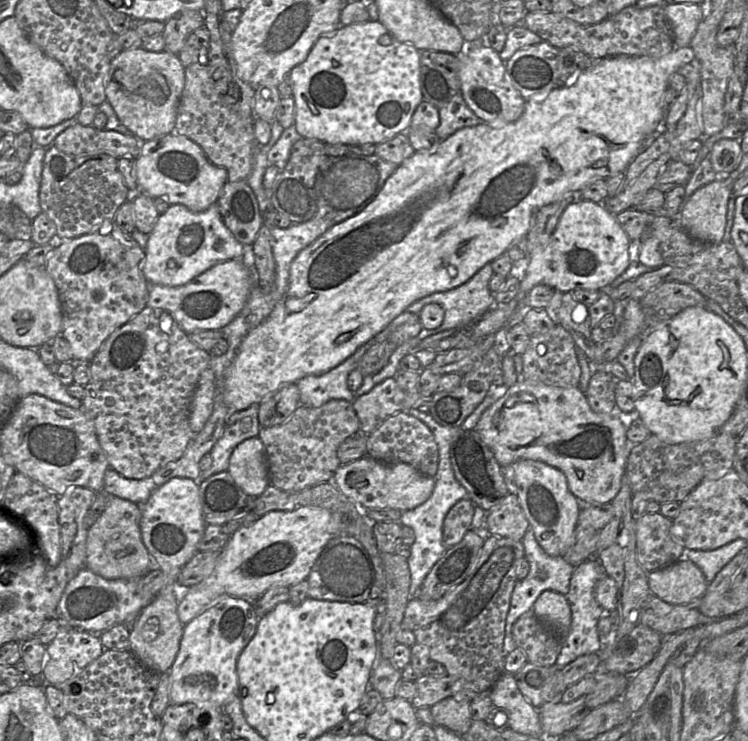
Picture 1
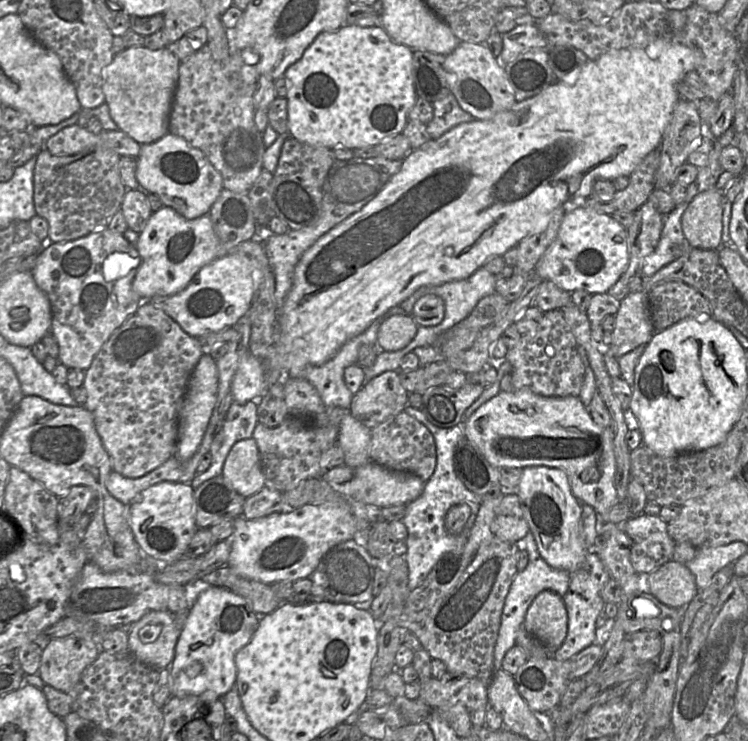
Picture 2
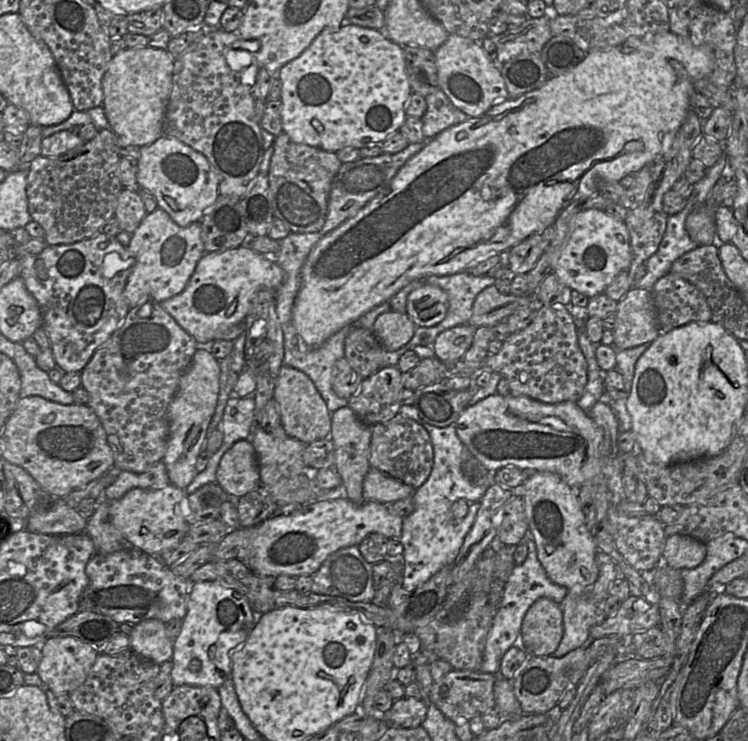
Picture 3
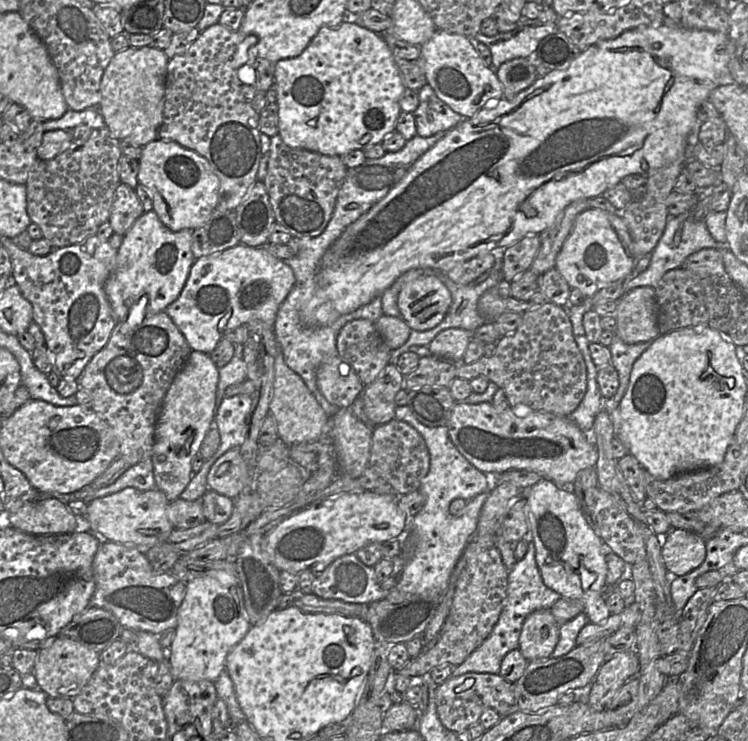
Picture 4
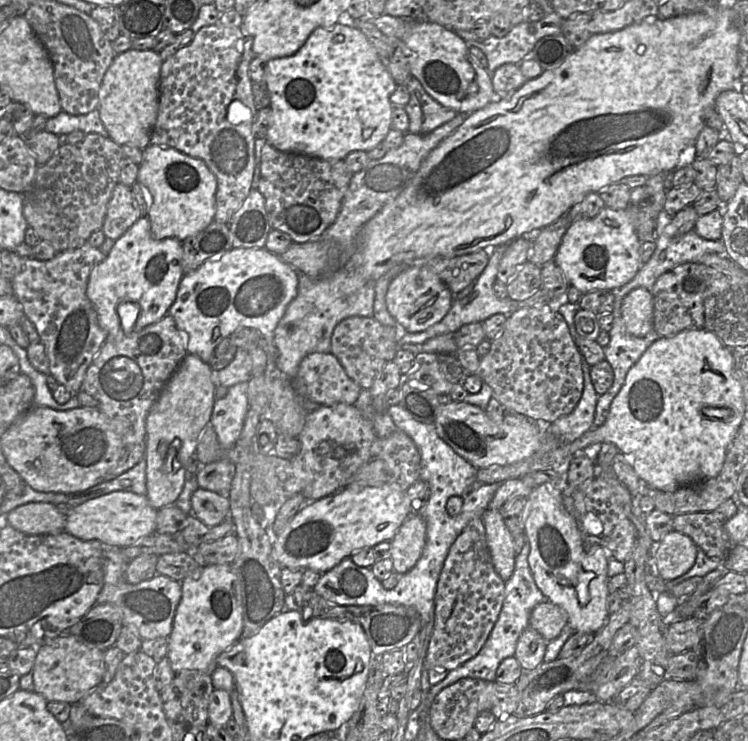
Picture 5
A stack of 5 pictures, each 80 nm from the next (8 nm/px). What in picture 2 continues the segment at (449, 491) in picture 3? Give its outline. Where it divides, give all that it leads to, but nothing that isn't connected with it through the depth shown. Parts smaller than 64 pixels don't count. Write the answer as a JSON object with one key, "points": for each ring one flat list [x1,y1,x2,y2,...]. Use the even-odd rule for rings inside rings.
{"points":[[406,406,404,412,417,419,433,435,436,446,436,468,431,478,425,483,422,494,406,505,406,512,402,518,408,536,405,540,407,553,405,559,408,564,408,589,417,588,430,573,437,562,447,553,454,550,463,550,468,539,468,534,480,509,483,497,470,491,458,478,454,469,455,447,464,438,464,424,461,421,451,428,440,428,432,424,418,409],[459,503,468,503,471,506,471,515,467,520,463,531,458,535,450,534,444,525,448,510]]}

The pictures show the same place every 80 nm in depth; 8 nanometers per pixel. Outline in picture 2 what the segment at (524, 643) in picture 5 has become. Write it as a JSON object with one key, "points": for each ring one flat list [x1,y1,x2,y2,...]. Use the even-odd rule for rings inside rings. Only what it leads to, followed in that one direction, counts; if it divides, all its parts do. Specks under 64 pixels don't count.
{"points":[[545,590,539,593,529,606,523,627,553,654,563,644,568,631,568,615,563,598,556,592]]}

